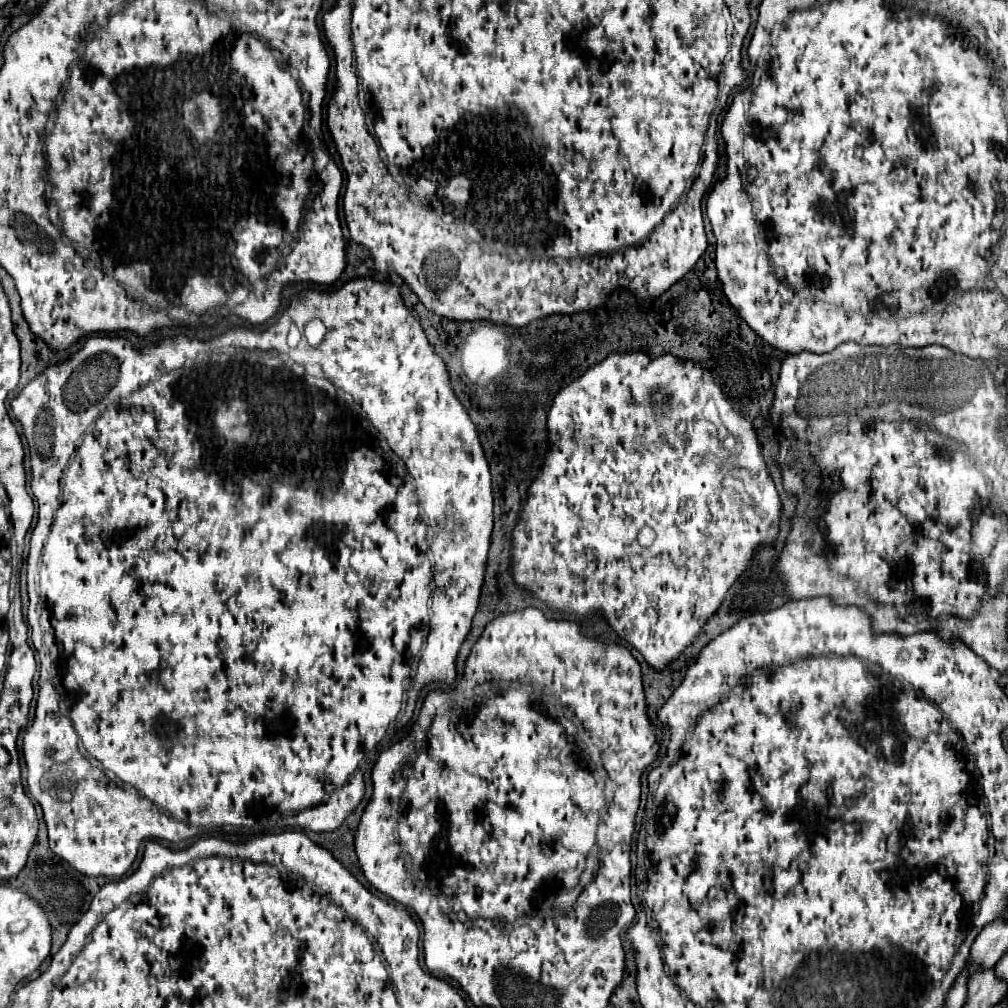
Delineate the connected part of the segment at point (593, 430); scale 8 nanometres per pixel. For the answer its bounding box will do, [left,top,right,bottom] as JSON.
[512,350,782,672]

